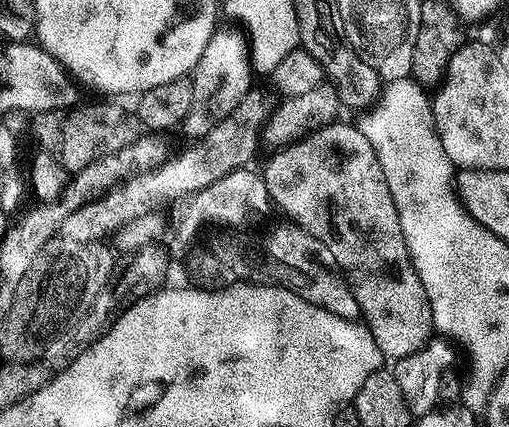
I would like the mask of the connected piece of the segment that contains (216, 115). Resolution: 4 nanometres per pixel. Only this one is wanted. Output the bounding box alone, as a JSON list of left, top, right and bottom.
[181,27,252,141]

